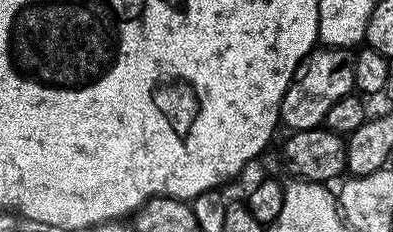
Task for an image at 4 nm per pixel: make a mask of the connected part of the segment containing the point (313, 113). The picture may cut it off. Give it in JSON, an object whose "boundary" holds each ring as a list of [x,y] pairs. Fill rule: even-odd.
{"boundary":[[[316,46],[297,65],[291,83],[285,89],[285,97],[279,102],[279,122],[288,132],[314,131],[327,122],[329,109],[341,101],[341,97],[355,91],[353,65],[355,56],[346,47]]]}

